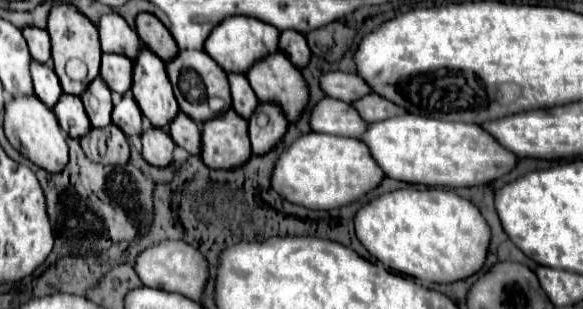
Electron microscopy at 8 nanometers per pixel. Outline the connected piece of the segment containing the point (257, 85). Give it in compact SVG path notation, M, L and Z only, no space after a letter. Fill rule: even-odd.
M281 50L257 60L245 76L259 100L281 100L289 120L299 118L309 98L307 86L301 72Z

